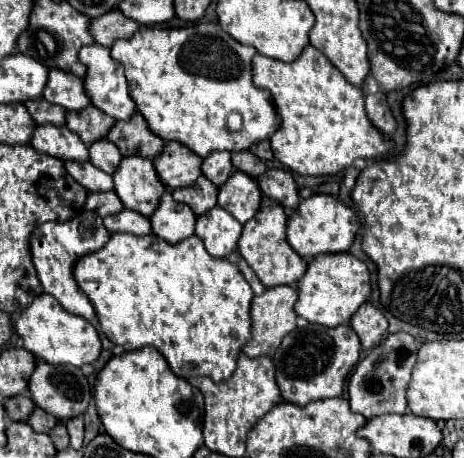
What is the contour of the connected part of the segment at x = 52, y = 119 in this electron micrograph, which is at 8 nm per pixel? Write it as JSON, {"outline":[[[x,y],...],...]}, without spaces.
{"outline":[[[37,99],[37,101],[25,101],[23,103],[29,111],[31,117],[35,117],[35,123],[37,125],[45,125],[45,123],[55,123],[55,125],[63,125],[65,121],[65,109],[63,107],[57,107],[57,105],[51,105],[49,101],[45,99]]]}

